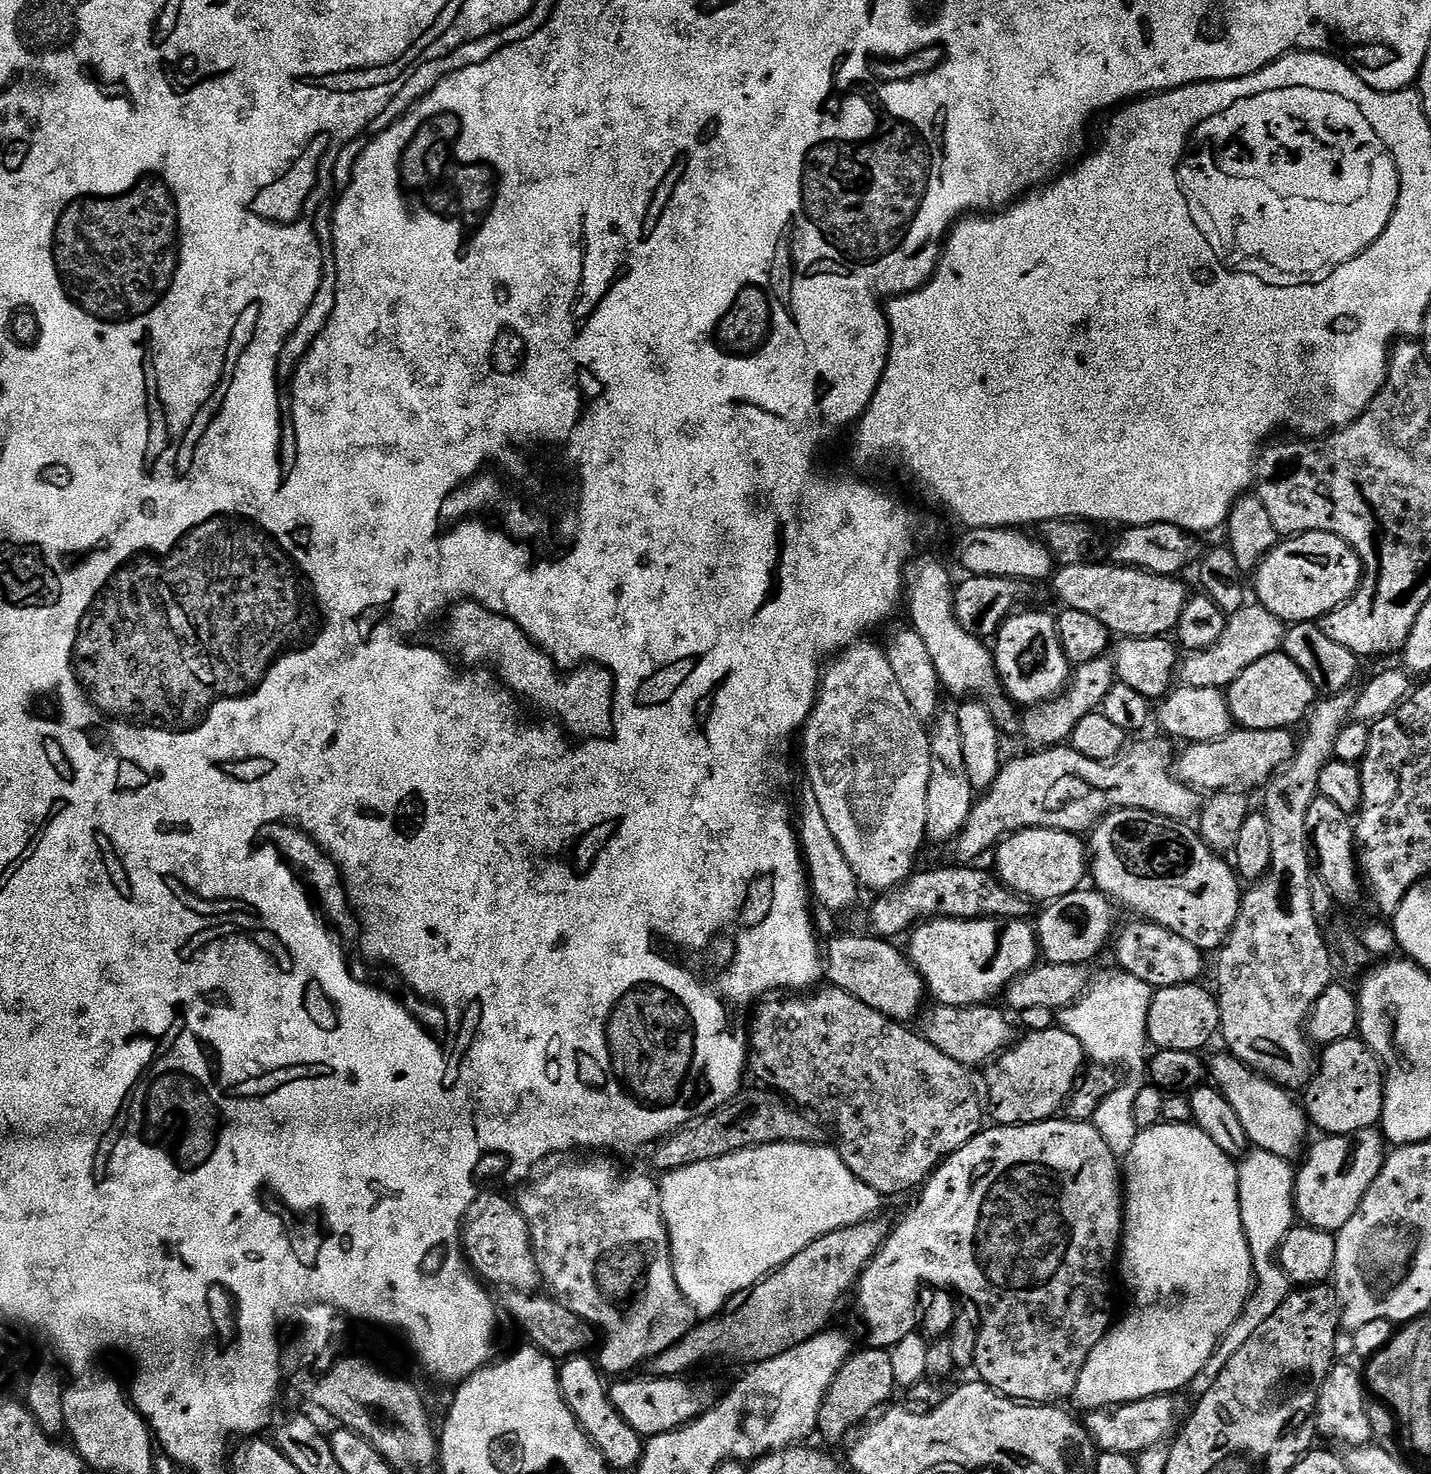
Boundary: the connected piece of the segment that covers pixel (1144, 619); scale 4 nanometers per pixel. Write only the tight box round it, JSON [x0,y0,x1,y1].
[1052,562,1190,638]

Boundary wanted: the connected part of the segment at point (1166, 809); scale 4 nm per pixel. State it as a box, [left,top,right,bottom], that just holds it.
[954,736,1202,864]

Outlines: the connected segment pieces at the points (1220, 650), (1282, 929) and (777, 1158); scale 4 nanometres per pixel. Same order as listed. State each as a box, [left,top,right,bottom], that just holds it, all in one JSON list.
[[1178,602,1288,688],[1216,690,1357,1090],[659,1144,878,1318]]

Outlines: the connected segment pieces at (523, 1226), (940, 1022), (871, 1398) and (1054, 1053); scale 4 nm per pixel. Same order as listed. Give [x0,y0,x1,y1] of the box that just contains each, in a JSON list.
[[462,1191,543,1292],[918,1003,1013,1066],[816,1346,897,1440],[986,1026,1086,1126]]

